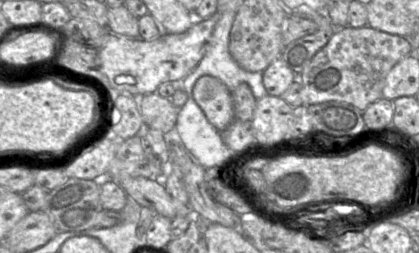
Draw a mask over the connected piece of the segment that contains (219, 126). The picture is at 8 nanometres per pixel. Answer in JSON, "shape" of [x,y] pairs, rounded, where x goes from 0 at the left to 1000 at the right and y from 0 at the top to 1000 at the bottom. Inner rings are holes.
{"shape":[[[504,296],[480,300],[463,332],[458,383],[496,478],[525,522],[556,478],[554,364],[520,308]]]}

